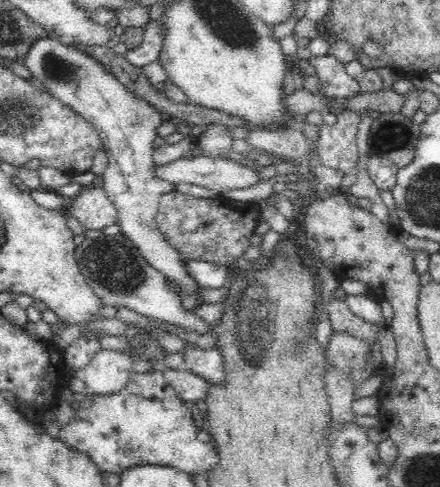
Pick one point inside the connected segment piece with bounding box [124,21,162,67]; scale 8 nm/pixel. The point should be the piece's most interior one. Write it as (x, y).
(147, 51)

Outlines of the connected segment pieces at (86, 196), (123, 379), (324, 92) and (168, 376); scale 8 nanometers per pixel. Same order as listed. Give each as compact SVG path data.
M99 184L82 188L79 194L69 201L71 214L86 230L103 230L106 226L118 223L117 208Z
M100 350L80 373L87 395L116 394L129 381L132 358L116 350Z
M310 56L309 64L314 66L322 86L319 94L326 100L338 100L338 98L349 98L360 92L356 80L352 80L344 68L334 56Z
M162 367L162 376L166 383L176 391L178 397L187 404L194 404L195 401L206 396L208 381L184 367L177 369Z

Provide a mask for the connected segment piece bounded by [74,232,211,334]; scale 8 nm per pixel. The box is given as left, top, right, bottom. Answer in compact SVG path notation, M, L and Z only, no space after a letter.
M122 232L117 235L103 233L97 238L86 237L79 246L75 246L74 261L80 274L86 278L88 285L102 300L102 305L117 309L125 307L158 322L182 326L188 332L200 334L209 332L210 323L203 322L198 316L194 316L192 312L182 307L179 296L166 285L165 277L146 262L134 242Z

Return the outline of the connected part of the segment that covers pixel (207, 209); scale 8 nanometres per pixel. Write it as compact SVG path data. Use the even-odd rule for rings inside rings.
M174 190L161 196L155 221L162 236L166 237L168 244L172 245L185 258L213 262L227 267L236 258L242 258L244 251L249 246L252 246L251 238L255 236L254 230L261 222L261 218L260 207L254 201L238 202L227 198L220 198L220 196L214 199L196 198Z

